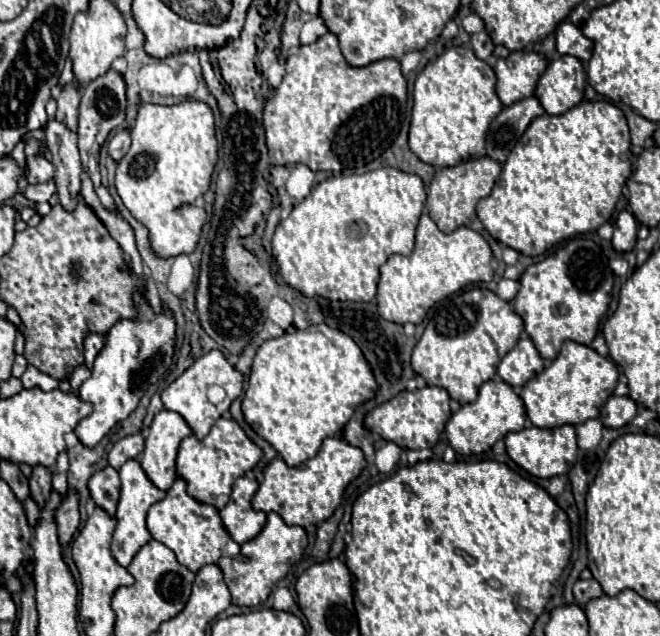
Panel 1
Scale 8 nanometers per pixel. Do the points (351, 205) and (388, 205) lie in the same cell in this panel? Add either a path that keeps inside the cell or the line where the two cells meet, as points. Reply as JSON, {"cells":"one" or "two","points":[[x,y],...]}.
{"cells":"one","points":[[373,196],[384,205]]}

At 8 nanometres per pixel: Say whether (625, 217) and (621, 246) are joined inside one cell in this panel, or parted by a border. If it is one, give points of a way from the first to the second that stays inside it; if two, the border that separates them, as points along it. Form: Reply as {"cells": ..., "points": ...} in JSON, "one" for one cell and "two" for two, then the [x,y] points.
{"cells":"one","points":[[626,239]]}

